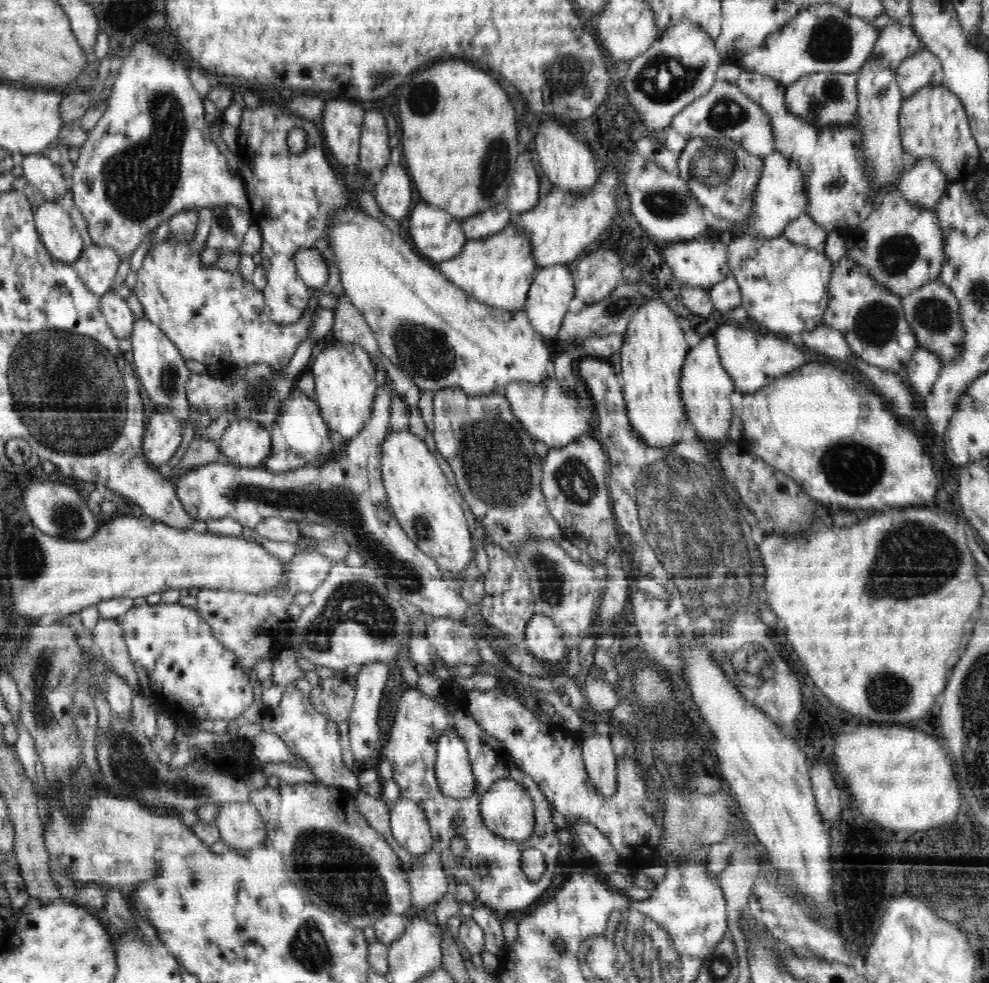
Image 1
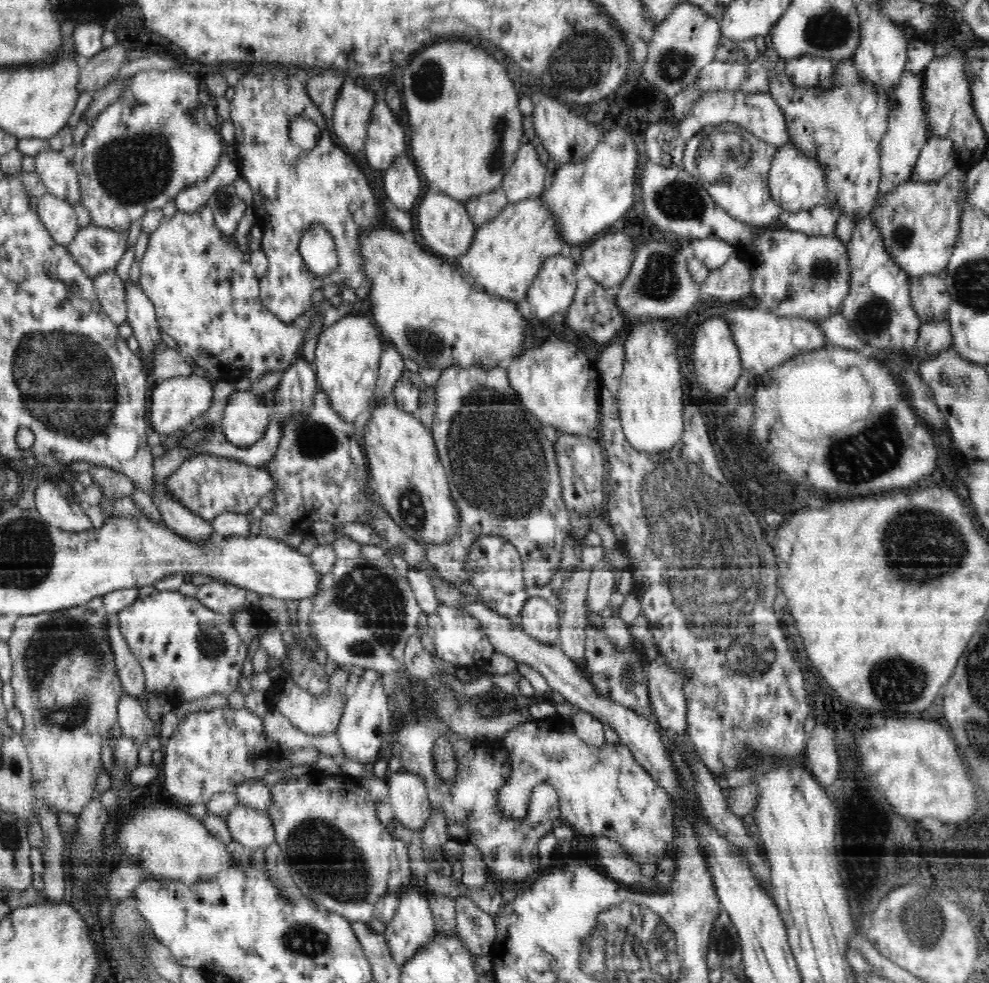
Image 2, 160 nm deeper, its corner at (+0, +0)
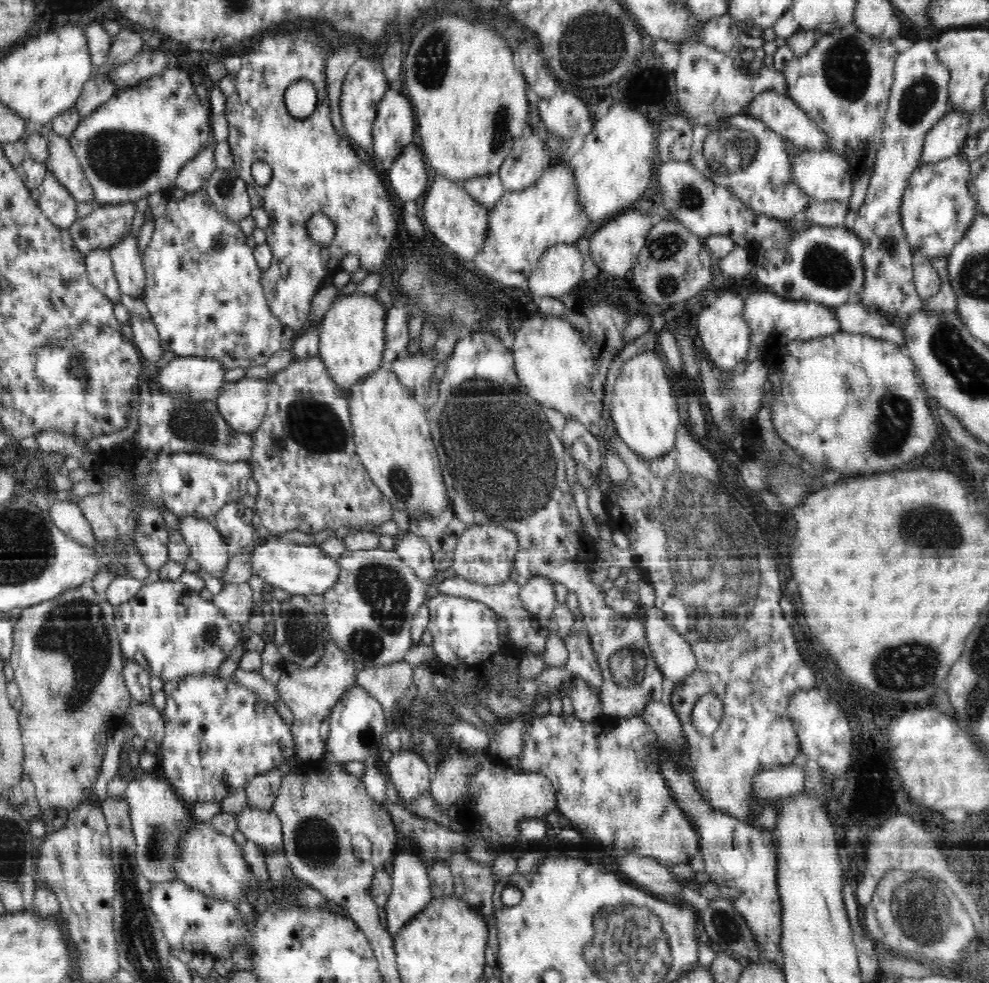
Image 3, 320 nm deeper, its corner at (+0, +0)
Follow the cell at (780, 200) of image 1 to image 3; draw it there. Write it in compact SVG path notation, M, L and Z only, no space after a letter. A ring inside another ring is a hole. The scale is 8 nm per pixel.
M801 150L792 160L792 179L810 199L845 201L853 187L848 169L847 162L834 151Z

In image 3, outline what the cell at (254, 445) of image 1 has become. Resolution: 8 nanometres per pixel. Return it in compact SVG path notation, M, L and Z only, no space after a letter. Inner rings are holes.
M244 377L223 383L217 396L217 408L231 431L250 435L264 422L269 406L268 379Z

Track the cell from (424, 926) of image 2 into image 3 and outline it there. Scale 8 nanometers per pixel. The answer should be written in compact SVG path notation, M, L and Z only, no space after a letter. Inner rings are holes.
M408 847L398 848L392 868L389 869L392 878L392 894L385 906L388 932L393 938L396 938L396 934L402 928L406 928L410 924L412 918L420 916L420 912L426 910L426 906L430 906L430 902L432 902L433 895L427 867L426 862L420 859L420 855L416 851L412 851Z

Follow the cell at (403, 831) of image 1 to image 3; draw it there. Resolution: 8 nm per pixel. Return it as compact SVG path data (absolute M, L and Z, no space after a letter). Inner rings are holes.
M401 750L391 756L387 767L392 784L406 803L431 787L432 773L426 762L423 762L422 755Z

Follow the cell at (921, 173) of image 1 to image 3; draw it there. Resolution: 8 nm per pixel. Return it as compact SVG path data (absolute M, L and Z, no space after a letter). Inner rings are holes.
M961 110L947 112L926 134L922 164L938 164L956 156L967 138L967 116Z

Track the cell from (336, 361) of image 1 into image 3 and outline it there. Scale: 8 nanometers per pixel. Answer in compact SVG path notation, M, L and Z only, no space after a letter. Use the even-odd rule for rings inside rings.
M354 291L334 300L321 320L318 355L327 374L334 379L335 386L347 400L352 396L354 386L362 384L378 367L383 366L386 315L387 309L376 295Z

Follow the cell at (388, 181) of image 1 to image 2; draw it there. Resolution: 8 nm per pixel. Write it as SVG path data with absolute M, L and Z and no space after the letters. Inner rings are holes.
M408 153L396 158L382 174L384 192L398 208L411 210L422 194L422 180L418 180L418 171L410 162Z

